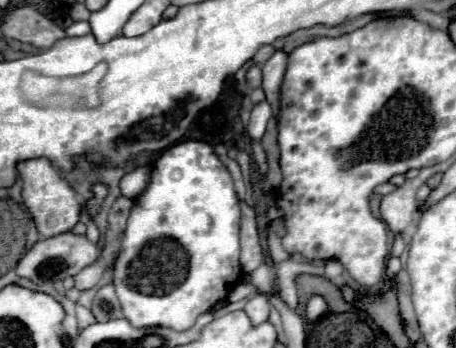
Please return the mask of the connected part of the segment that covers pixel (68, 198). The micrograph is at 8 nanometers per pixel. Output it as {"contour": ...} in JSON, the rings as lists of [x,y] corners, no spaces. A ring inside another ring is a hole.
{"contour":[[[47,158],[17,162],[17,172],[19,172],[19,178],[23,180],[23,190],[21,190],[23,204],[31,212],[35,228],[39,226],[37,232],[41,238],[51,238],[55,234],[69,232],[79,222],[81,204],[77,202],[73,188],[65,182],[63,176],[59,176],[59,172],[53,168],[53,164]]]}

